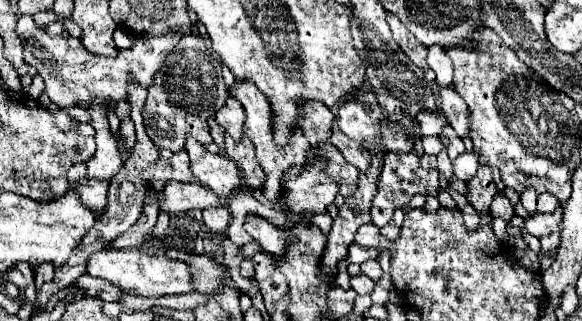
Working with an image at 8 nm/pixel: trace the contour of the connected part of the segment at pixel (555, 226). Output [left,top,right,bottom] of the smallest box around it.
[522,204,564,238]

